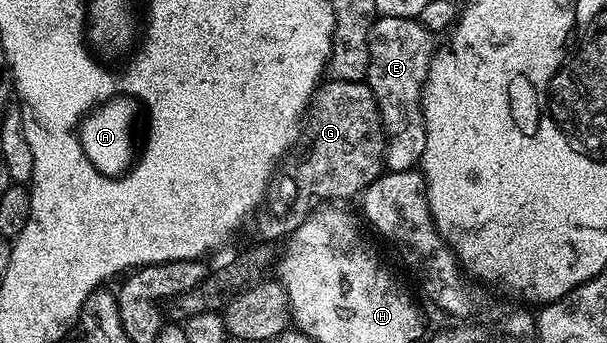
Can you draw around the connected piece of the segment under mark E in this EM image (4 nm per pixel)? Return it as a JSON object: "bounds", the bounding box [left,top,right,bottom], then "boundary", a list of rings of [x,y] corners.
{"bounds":[367,16,434,171],"boundary":[[[380,16],[373,20],[369,34],[367,82],[381,110],[385,130],[385,165],[390,171],[414,170],[420,164],[427,145],[421,94],[433,60],[433,39],[434,32],[427,30],[420,18]]]}

